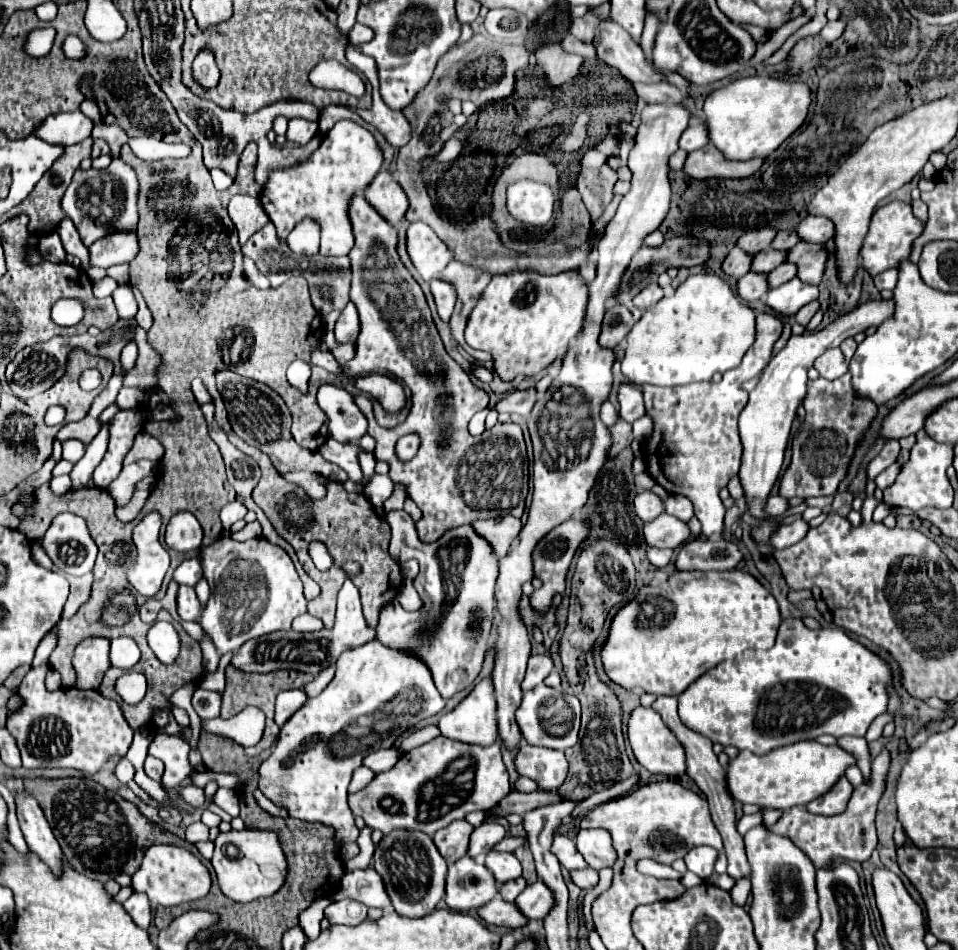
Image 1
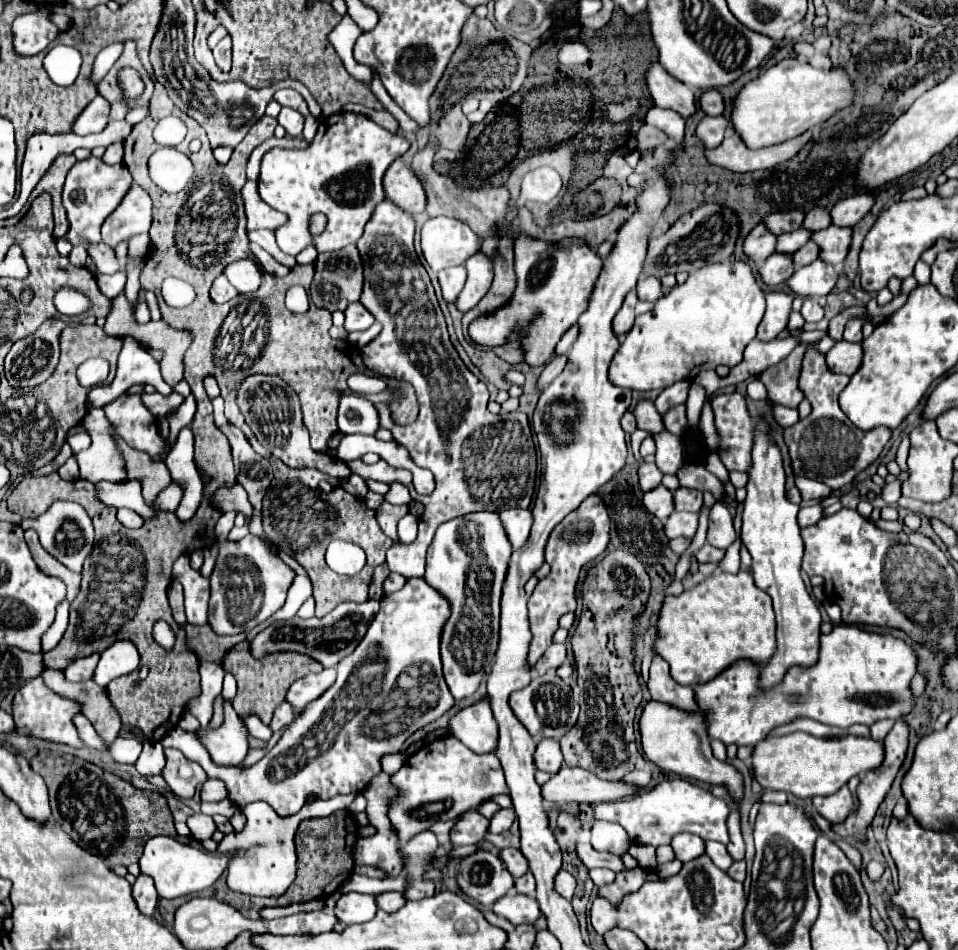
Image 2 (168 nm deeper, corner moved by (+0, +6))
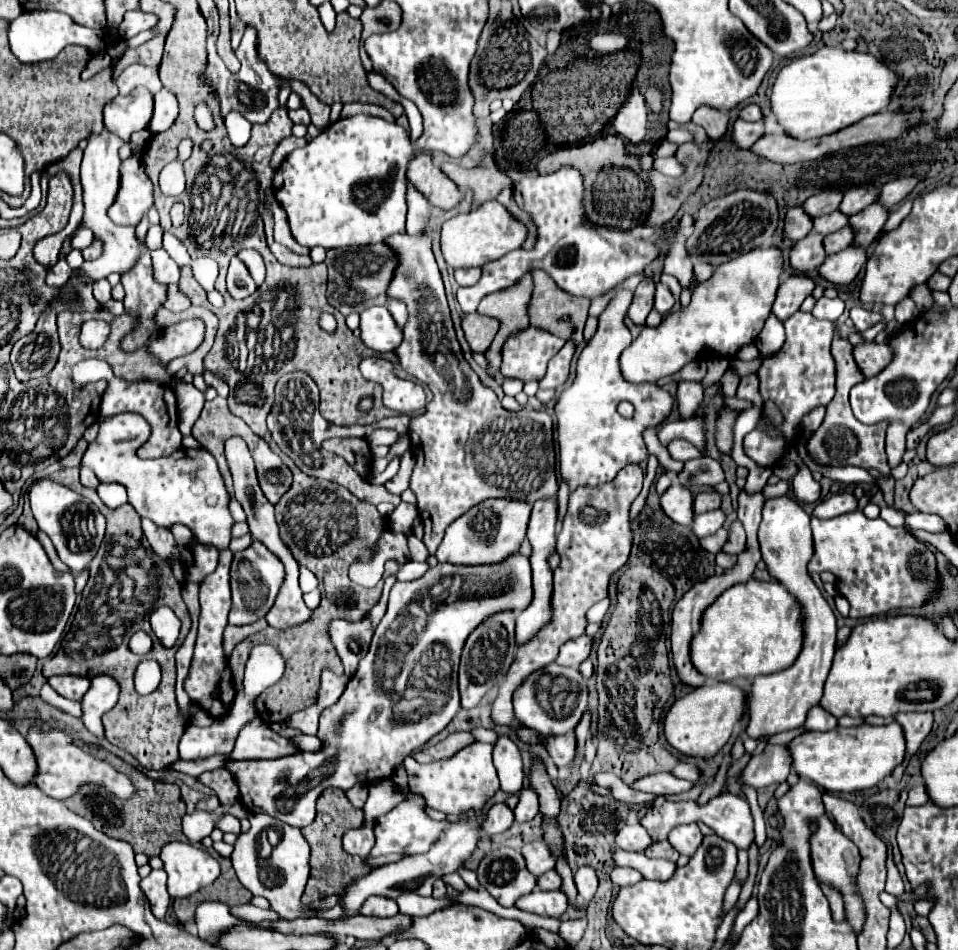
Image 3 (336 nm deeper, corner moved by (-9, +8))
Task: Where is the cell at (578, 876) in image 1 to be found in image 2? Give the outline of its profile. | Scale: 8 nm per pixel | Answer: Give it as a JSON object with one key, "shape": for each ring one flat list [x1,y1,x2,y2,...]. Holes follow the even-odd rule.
{"shape":[[590,869,590,879,594,881,596,887,602,887,602,885,612,883,614,877,616,877,616,873,610,871,610,869]]}

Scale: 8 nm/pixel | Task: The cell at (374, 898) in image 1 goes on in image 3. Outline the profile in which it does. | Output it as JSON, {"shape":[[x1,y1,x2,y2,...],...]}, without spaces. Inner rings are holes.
{"shape":[[403,787,409,795,407,801,399,803,395,809,391,809,387,815,381,815,375,823,375,845,371,849,371,855,387,855,387,853,403,853,403,855,413,855,413,853,427,853,429,847,441,837,441,833,447,829,449,821,433,821,425,815,423,799,417,795,411,795,409,787]]}

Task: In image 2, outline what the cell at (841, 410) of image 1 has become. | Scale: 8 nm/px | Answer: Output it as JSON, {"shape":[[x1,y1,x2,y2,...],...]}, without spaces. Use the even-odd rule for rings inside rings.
{"shape":[[808,349,802,361,800,389,810,401,812,413,784,431,784,441,790,451,794,477,816,479,828,485,832,491,838,491,840,487,848,485,860,471,864,471,882,453,884,445,892,435,892,431,886,427,862,431,852,425,852,421,842,413,838,405,838,395,848,385,848,381,848,375,830,373,822,355,818,355,816,349]]}

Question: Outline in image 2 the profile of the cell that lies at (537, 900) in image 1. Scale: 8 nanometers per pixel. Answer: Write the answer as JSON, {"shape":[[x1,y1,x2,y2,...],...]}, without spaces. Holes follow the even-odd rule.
{"shape":[[560,871,558,877,556,877,556,881,554,881,554,885,556,885,558,893,562,893,562,897,572,899,572,895,574,895,574,887,576,887,576,879,574,879,568,871]]}

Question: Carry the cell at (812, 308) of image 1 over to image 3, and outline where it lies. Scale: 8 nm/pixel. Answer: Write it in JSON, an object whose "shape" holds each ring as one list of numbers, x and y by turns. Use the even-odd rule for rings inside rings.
{"shape":[[821,297,815,307,813,307,813,317,815,319,827,319,827,321,837,321,845,311,845,303,837,297,837,299,829,299,829,297]]}

